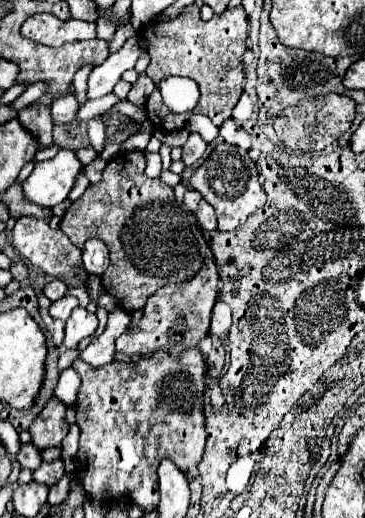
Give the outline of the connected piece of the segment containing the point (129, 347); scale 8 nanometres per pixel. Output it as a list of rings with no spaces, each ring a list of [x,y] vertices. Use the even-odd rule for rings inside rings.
[[[208,261],[206,267],[188,283],[184,283],[182,287],[174,287],[174,285],[166,285],[160,291],[156,291],[156,295],[152,295],[142,311],[140,321],[130,321],[128,329],[124,331],[124,335],[120,335],[116,339],[116,351],[132,357],[132,355],[148,355],[154,351],[164,351],[164,353],[174,353],[174,355],[182,355],[180,351],[186,351],[190,347],[196,347],[200,343],[200,339],[204,339],[208,335],[208,327],[210,327],[210,313],[212,307],[216,303],[216,295],[218,295],[218,287],[220,285],[220,277],[218,277],[218,267],[214,261]],[[184,315],[186,317],[186,337],[182,343],[172,345],[168,343],[166,331],[170,327],[170,323],[178,317]]]

